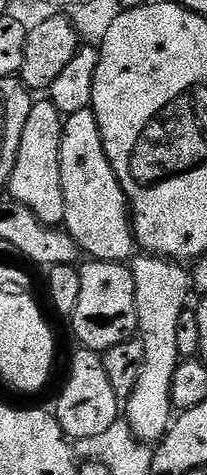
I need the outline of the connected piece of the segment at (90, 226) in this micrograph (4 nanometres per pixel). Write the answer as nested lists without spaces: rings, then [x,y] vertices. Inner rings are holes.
[[[92,107],[64,117],[59,170],[65,203],[64,231],[86,257],[107,262],[125,262],[134,255],[135,237],[129,199],[103,150],[99,122]],[[134,248],[134,249],[133,249]],[[86,252],[86,253],[85,253]]]

